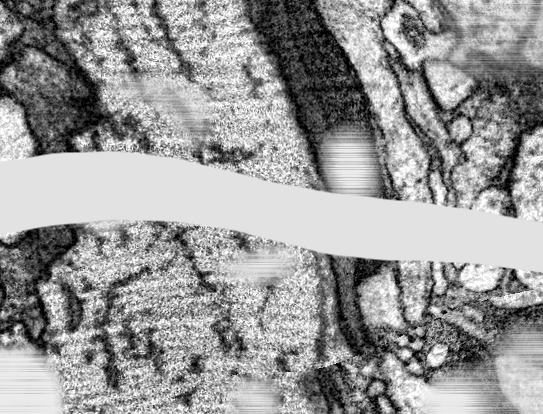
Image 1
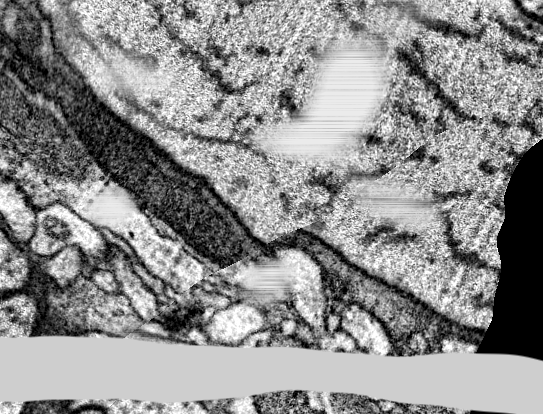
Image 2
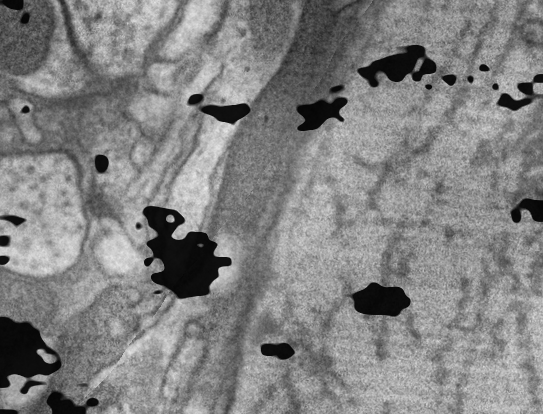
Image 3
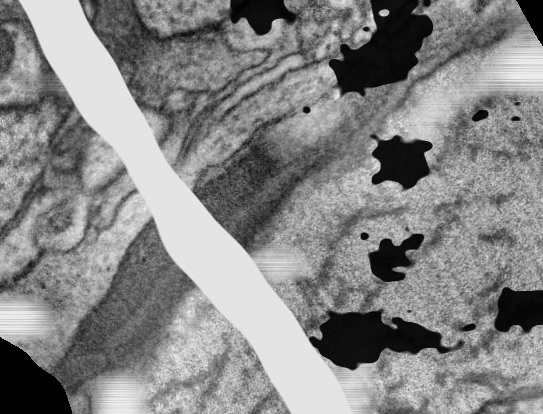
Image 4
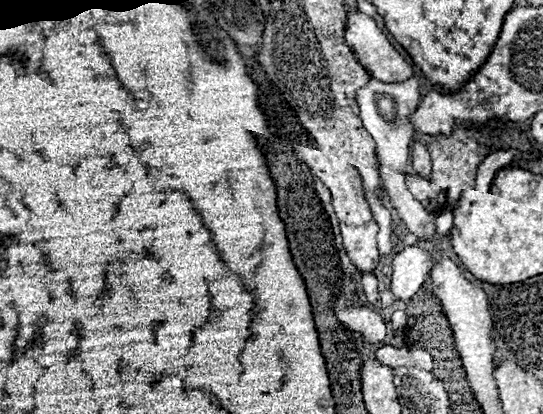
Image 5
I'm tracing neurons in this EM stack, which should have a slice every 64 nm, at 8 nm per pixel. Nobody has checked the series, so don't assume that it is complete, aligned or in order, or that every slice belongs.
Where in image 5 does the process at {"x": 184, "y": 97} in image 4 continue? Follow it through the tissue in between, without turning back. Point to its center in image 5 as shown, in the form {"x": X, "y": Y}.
{"x": 422, "y": 167}

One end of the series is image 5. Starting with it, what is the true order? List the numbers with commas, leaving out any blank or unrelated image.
5, 2, 3, 1, 4

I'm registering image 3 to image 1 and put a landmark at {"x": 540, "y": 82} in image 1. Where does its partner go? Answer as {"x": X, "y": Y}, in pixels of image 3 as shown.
{"x": 63, "y": 107}

